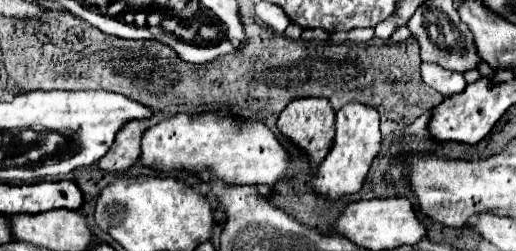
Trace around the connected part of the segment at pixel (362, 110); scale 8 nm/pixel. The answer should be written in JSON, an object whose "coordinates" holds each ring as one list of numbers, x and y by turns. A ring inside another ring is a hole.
{"coordinates":[[348,103,346,107,336,111,336,137,330,153,318,167,318,175,314,179,316,193,338,197,344,193,356,193,362,187,362,181,372,165,372,159,380,151,380,117,372,105]]}

